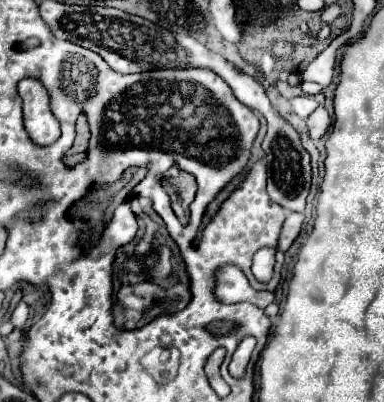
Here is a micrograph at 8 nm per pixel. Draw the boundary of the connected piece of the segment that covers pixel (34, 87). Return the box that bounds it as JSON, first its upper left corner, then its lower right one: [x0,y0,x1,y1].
[17,79,59,145]

